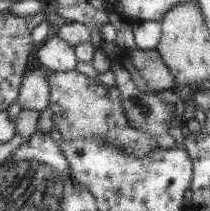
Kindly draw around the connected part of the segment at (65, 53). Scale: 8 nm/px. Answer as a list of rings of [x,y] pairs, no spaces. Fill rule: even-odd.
[[[53,36],[38,48],[39,62],[53,71],[73,71],[77,69],[75,46],[61,36]]]

